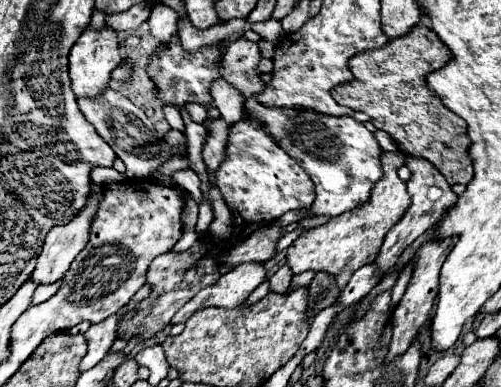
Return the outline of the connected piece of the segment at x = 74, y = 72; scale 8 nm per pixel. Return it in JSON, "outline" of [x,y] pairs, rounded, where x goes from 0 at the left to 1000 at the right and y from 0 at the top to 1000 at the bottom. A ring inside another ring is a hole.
{"outline":[[[170,72],[170,83],[158,93],[158,103],[146,114],[138,134],[138,202],[142,202],[142,233],[154,253],[198,253],[202,238],[218,222],[222,186],[238,171],[242,140],[238,140],[238,109],[234,88],[222,72],[186,78]]]}

